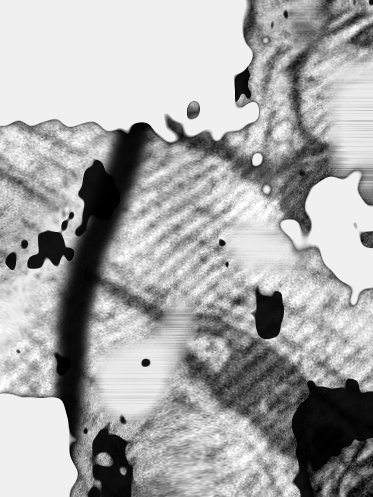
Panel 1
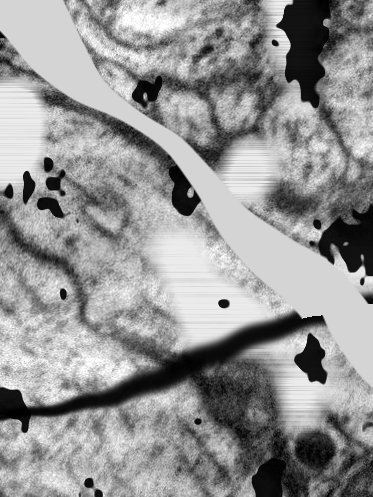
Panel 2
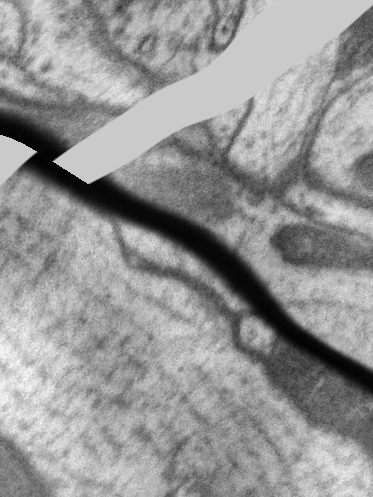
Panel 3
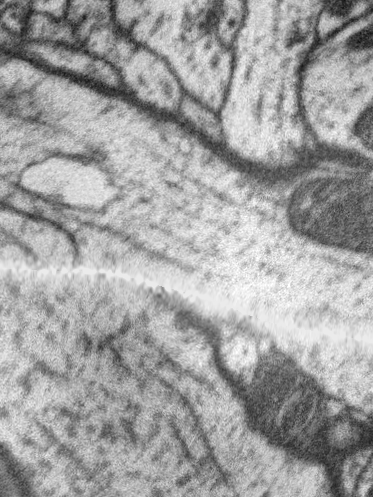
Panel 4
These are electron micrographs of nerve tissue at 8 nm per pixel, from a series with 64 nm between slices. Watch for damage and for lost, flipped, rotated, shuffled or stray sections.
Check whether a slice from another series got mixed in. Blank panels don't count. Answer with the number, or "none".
none

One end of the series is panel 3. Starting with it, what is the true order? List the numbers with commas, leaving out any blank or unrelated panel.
3, 4, 1, 2

